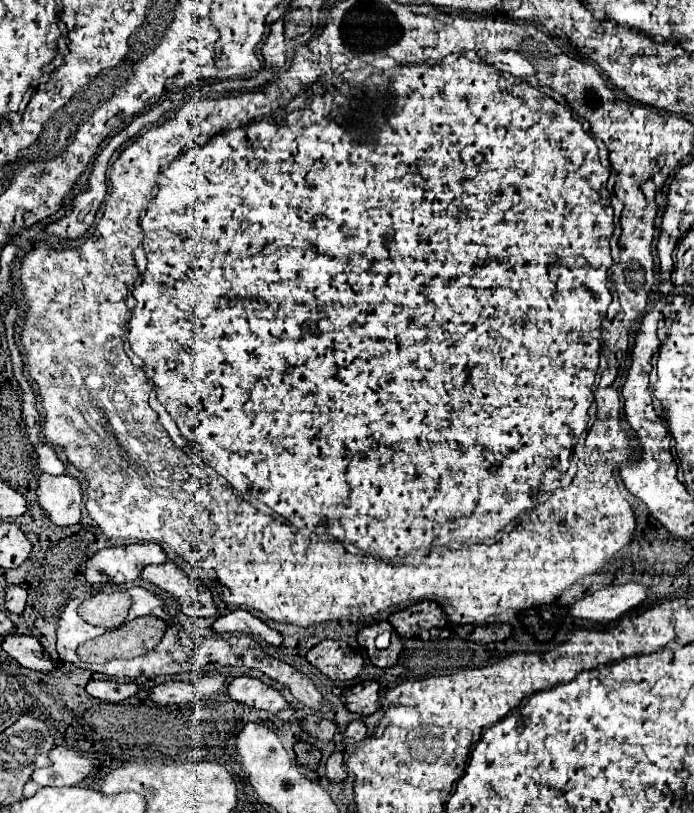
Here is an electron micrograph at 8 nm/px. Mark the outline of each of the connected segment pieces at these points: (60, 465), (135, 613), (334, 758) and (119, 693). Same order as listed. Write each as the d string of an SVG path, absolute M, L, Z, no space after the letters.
M35 421L27 423L27 433L29 433L29 439L39 455L39 469L45 471L45 473L51 473L51 475L61 475L65 471L65 463L59 459L55 447L47 441L41 439L41 425L37 425Z
M129 587L127 593L133 597L133 605L129 609L129 619L149 615L157 605L163 605L163 599L145 587Z
M333 751L331 757L327 759L327 777L329 777L329 781L345 781L347 779L341 751Z
M107 679L107 681L91 681L87 685L87 693L97 697L97 699L103 699L103 701L111 701L111 703L119 703L131 695L135 695L137 691L141 689L141 685L129 681L129 683L121 683L121 681L113 681L113 679Z

